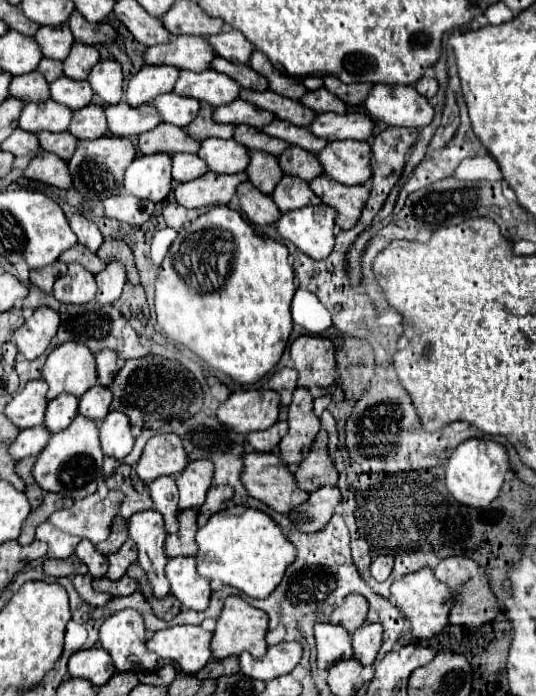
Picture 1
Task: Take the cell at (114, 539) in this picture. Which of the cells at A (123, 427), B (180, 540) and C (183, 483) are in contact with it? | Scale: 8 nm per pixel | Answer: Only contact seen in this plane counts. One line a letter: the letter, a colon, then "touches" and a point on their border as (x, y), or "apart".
A: apart
B: apart
C: apart

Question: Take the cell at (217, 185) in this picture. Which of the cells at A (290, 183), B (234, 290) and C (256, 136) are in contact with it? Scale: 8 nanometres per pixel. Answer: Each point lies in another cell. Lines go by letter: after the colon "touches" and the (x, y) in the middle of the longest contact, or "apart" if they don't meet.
A: apart
B: touches (217, 205)
C: apart

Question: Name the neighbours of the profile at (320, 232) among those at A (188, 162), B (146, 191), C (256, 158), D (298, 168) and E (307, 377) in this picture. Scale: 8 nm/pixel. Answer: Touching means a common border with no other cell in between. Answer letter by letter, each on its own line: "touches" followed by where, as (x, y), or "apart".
A: apart
B: apart
C: apart
D: apart
E: apart

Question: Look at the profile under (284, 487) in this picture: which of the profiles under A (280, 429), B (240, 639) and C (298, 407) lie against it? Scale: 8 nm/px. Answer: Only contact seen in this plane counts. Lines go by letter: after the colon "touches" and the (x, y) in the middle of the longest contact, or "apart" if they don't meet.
A: touches (265, 452)
B: apart
C: touches (282, 460)

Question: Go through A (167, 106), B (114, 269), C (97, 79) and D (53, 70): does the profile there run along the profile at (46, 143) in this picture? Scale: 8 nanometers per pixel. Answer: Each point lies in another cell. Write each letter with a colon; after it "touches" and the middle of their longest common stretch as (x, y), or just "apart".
A: apart
B: apart
C: apart
D: apart

